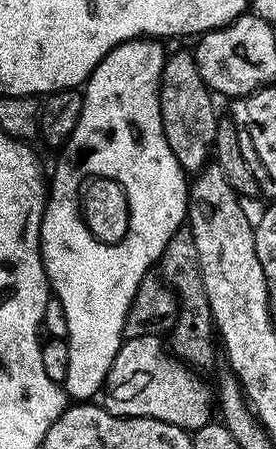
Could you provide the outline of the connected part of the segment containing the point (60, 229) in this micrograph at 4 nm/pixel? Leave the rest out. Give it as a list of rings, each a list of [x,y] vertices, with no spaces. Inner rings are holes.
[[[137,37],[120,43],[112,51],[108,51],[108,55],[104,55],[102,62],[90,72],[84,82],[84,111],[80,111],[80,119],[61,150],[62,158],[54,169],[54,178],[49,178],[48,181],[40,238],[42,262],[50,279],[53,296],[62,304],[62,314],[66,317],[70,354],[64,388],[78,403],[89,402],[103,392],[106,376],[124,342],[122,332],[132,299],[140,283],[153,270],[150,268],[153,265],[155,268],[161,262],[162,252],[178,234],[178,230],[183,228],[188,217],[188,174],[168,145],[160,109],[162,72],[168,56],[168,49],[162,45],[165,44],[153,37]],[[82,173],[118,173],[118,177],[126,181],[126,189],[130,189],[130,193],[138,193],[138,209],[134,209],[134,229],[130,229],[126,245],[121,245],[119,241],[118,249],[106,249],[106,241],[94,245],[94,241],[86,237],[86,229],[78,225],[78,213],[74,213],[74,189],[78,189]]]

